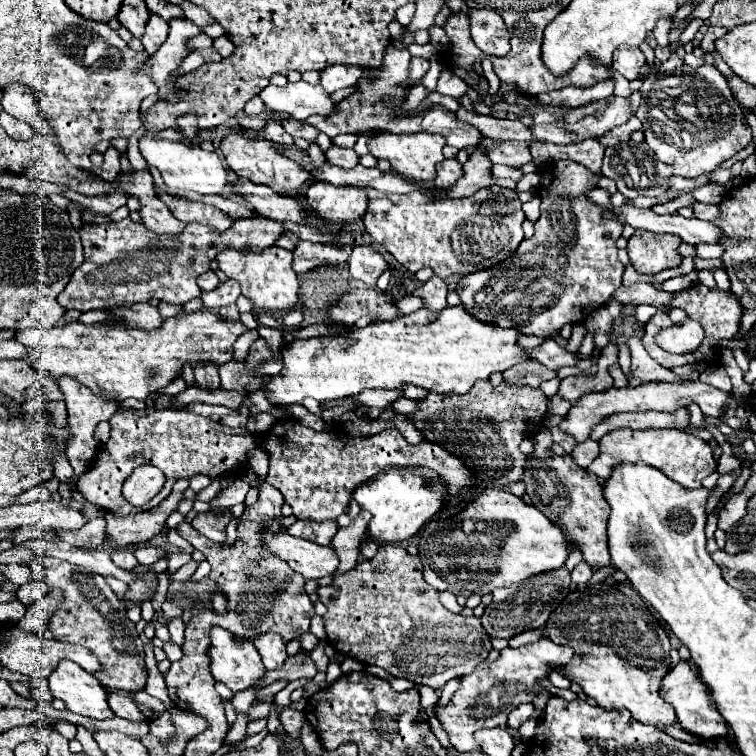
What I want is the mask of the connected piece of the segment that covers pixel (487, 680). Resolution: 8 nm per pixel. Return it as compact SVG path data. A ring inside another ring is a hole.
M541 638L539 642L519 646L519 648L503 648L499 658L493 662L481 662L471 674L461 676L461 686L449 700L449 704L433 706L435 718L441 722L441 728L449 736L449 746L457 752L465 750L479 750L473 734L481 728L505 728L509 712L523 704L533 702L535 692L543 690L539 686L539 678L547 678L551 668L547 664L567 664L573 658L573 648L553 644L549 638Z

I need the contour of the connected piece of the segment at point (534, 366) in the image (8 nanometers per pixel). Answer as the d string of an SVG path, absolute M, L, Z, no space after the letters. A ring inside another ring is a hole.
M525 360L525 364L515 364L513 368L503 372L503 378L511 384L529 384L529 386L539 386L545 380L555 378L557 372L549 370L545 366L541 366L539 362L533 360Z

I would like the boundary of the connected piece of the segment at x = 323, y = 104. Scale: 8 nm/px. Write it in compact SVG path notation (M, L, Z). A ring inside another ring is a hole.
M303 80L297 84L287 82L285 86L269 84L261 92L261 98L269 110L287 114L297 120L305 120L313 114L333 114L337 106L337 102L329 94L325 94L321 86L311 86Z

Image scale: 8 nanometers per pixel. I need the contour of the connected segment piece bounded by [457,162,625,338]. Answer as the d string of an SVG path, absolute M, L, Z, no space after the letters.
M563 162L555 164L555 168L545 168L543 178L551 180L551 186L547 192L547 186L541 184L541 216L535 222L535 234L529 240L523 240L517 252L495 268L463 276L457 282L457 294L465 312L469 312L475 320L481 320L483 324L501 326L507 318L511 326L519 328L519 332L525 336L549 338L565 324L581 324L587 314L609 302L609 298L621 286L625 266L617 260L615 246L615 240L621 236L623 226L609 214L603 214L591 200L585 198L585 192L595 188L599 178L577 162Z

